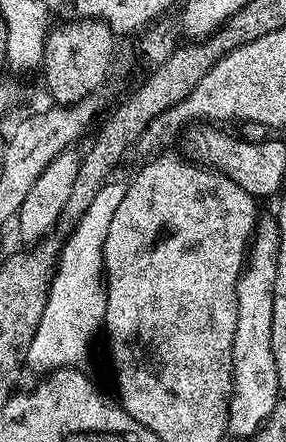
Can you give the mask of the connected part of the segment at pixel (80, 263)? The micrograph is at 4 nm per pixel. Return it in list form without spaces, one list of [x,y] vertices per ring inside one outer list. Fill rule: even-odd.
[[[107,184],[97,193],[96,200],[89,205],[88,210],[84,212],[83,218],[76,224],[73,231],[67,234],[62,243],[62,253],[58,257],[57,269],[54,271],[54,278],[51,280],[50,291],[47,292],[47,304],[44,305],[43,315],[40,316],[39,326],[35,330],[35,335],[32,336],[30,347],[28,348],[28,358],[26,366],[31,370],[42,370],[41,372],[51,372],[59,370],[62,367],[77,367],[82,368],[86,365],[85,362],[90,358],[90,341],[94,338],[94,333],[103,329],[106,321],[106,284],[104,281],[104,240],[108,240],[108,228],[112,224],[112,216],[116,212],[116,207],[119,206],[122,199],[122,190],[116,188],[113,190],[113,185]]]

